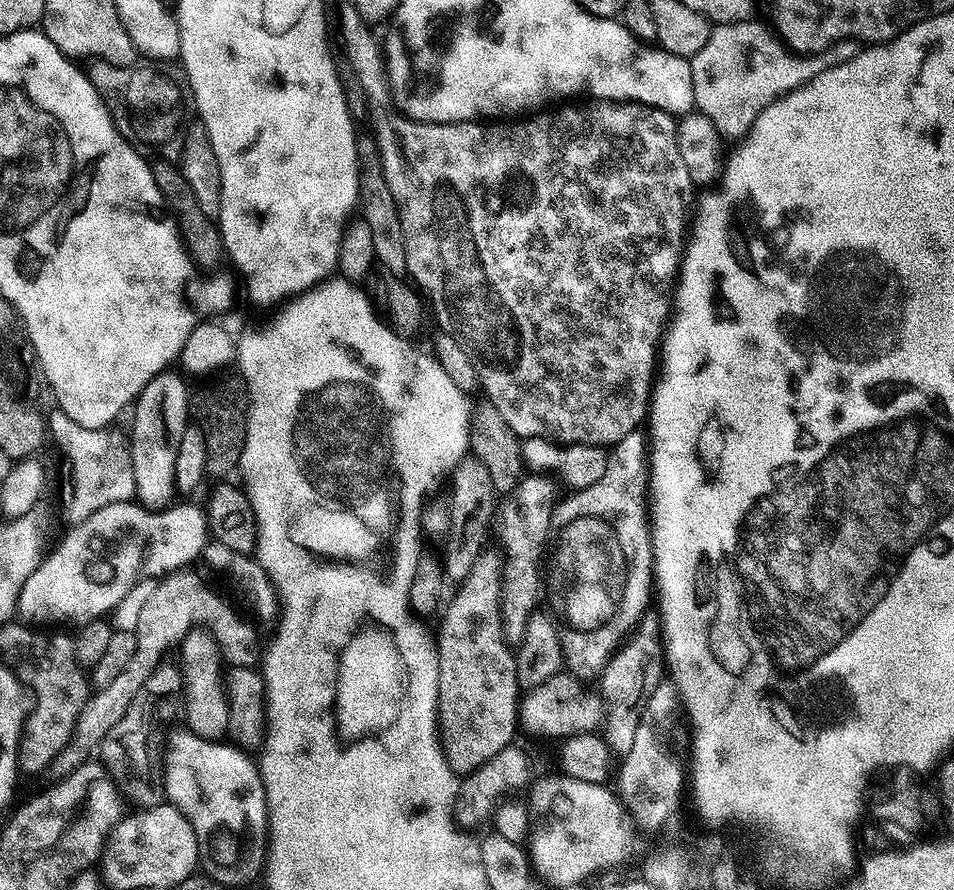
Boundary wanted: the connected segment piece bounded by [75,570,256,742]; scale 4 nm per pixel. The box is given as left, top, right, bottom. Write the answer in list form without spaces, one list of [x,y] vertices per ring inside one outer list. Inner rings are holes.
[[[181,570],[167,573],[153,587],[150,602],[142,609],[136,627],[136,649],[134,658],[126,662],[126,670],[110,682],[110,686],[99,689],[80,711],[80,719],[76,721],[75,735],[84,740],[99,742],[127,712],[127,708],[145,691],[144,684],[153,672],[161,666],[164,655],[175,649],[190,629],[197,626],[208,629],[220,644],[220,651],[225,661],[240,666],[252,656],[252,643],[256,640],[256,632],[248,620],[243,620],[222,597],[211,592],[200,581],[196,570]]]

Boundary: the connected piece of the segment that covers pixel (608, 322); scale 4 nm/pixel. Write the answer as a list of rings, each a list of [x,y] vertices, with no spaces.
[[[597,100],[595,102],[580,102],[577,108],[560,108],[557,112],[544,110],[531,118],[520,118],[515,122],[465,122],[463,124],[422,124],[419,122],[411,125],[408,136],[400,132],[395,136],[390,129],[384,128],[380,132],[380,152],[378,159],[380,169],[384,172],[386,186],[390,186],[390,194],[394,196],[394,202],[400,207],[400,221],[402,222],[402,234],[404,235],[404,249],[406,250],[406,262],[404,268],[413,276],[415,287],[426,297],[427,303],[432,303],[432,312],[436,315],[438,323],[444,327],[443,331],[458,341],[465,354],[476,365],[476,375],[479,387],[484,387],[488,394],[488,402],[501,416],[502,422],[510,431],[519,438],[537,436],[543,440],[554,440],[562,444],[599,444],[611,446],[626,438],[626,434],[637,431],[641,427],[646,416],[646,409],[650,403],[652,389],[654,387],[654,369],[658,364],[658,345],[662,340],[662,333],[666,327],[666,321],[670,316],[670,292],[662,285],[656,284],[656,276],[664,272],[662,265],[656,261],[656,255],[660,252],[660,235],[667,224],[680,220],[684,216],[684,207],[687,206],[688,191],[694,188],[690,174],[686,170],[686,162],[682,162],[682,154],[676,137],[677,121],[673,113],[664,112],[660,108],[651,108],[648,104],[633,104],[631,102],[617,102],[615,100]]]

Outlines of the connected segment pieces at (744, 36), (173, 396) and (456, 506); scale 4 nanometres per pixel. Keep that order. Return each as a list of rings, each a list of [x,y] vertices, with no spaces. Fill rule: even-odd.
[[[753,18],[715,25],[706,46],[691,57],[692,99],[699,112],[713,124],[724,124],[724,108],[716,108],[716,104],[720,104],[720,100],[728,100],[728,92],[732,92],[732,96],[745,92],[750,102],[756,102],[759,96],[771,90],[772,84],[779,82],[788,64],[789,53],[781,41],[771,31],[768,33],[758,20]]]
[[[165,370],[156,375],[141,390],[131,409],[130,447],[136,483],[135,499],[149,510],[169,507],[173,503],[172,496],[177,495],[174,478],[176,451],[178,442],[182,442],[182,434],[190,427],[190,392],[188,396],[188,388],[184,385],[185,377],[179,371],[172,371]]]
[[[477,458],[461,460],[452,470],[450,479],[452,479],[452,493],[448,496],[448,541],[444,544],[442,572],[447,579],[449,576],[453,580],[453,585],[459,586],[467,579],[478,558],[486,551],[484,543],[488,540],[488,528],[490,532],[489,521],[494,516],[494,508],[492,512],[494,489],[486,466]]]

